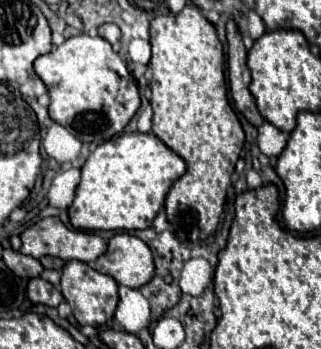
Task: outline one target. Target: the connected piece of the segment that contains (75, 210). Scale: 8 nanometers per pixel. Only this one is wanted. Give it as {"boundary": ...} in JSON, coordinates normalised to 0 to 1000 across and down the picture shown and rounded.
{"boundary":[[[383,381],[364,398],[315,410],[265,461],[252,484],[252,524],[240,530],[234,570],[215,593],[215,633],[234,656],[265,662],[421,662],[477,645],[483,616],[514,582],[514,559],[545,513],[576,496],[576,461],[533,433],[502,398],[470,381]]]}

